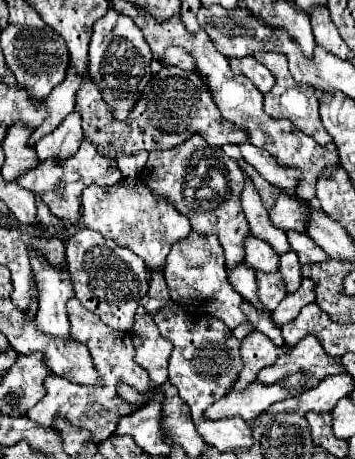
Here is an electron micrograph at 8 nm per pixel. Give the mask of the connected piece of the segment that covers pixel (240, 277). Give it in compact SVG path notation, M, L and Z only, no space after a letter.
M241 264L239 268L233 268L233 272L229 274L229 282L231 286L249 302L253 304L257 310L263 310L263 304L257 298L257 284L255 284L255 270L247 268L245 264Z

